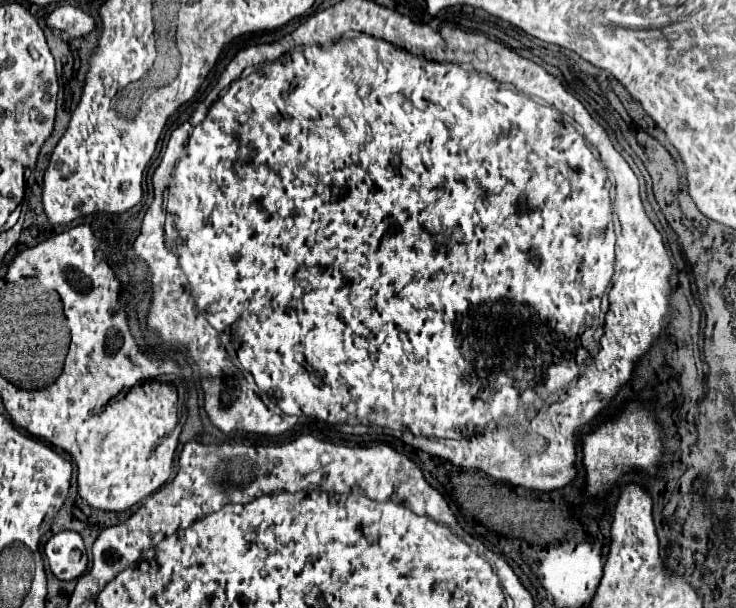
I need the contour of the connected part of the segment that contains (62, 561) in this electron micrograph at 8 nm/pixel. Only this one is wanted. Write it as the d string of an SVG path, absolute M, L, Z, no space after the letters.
M61 531L53 535L45 545L45 555L49 561L49 569L61 581L77 579L87 569L87 553L79 533Z

